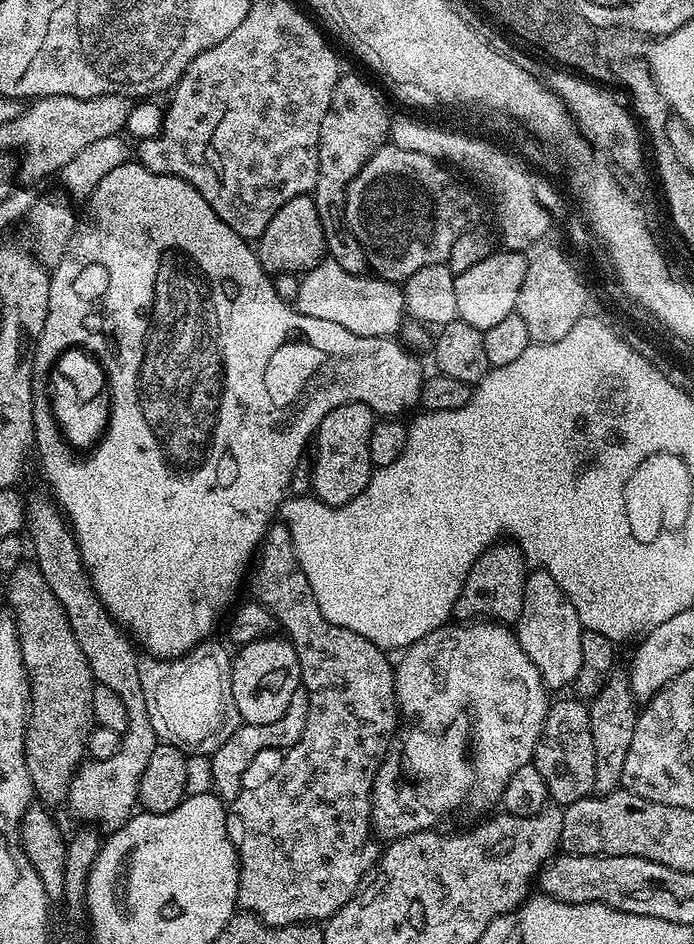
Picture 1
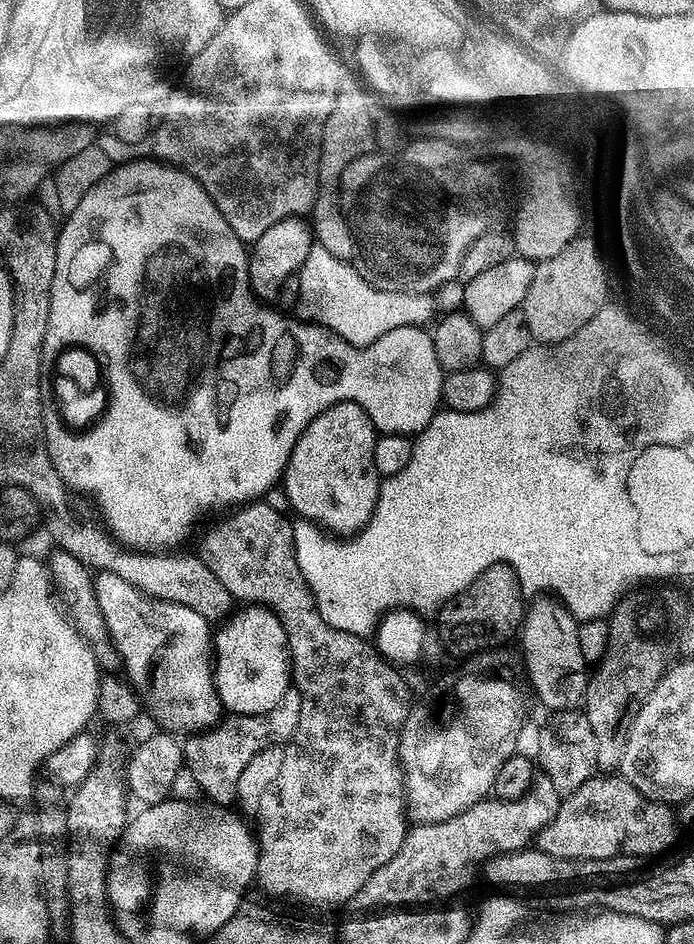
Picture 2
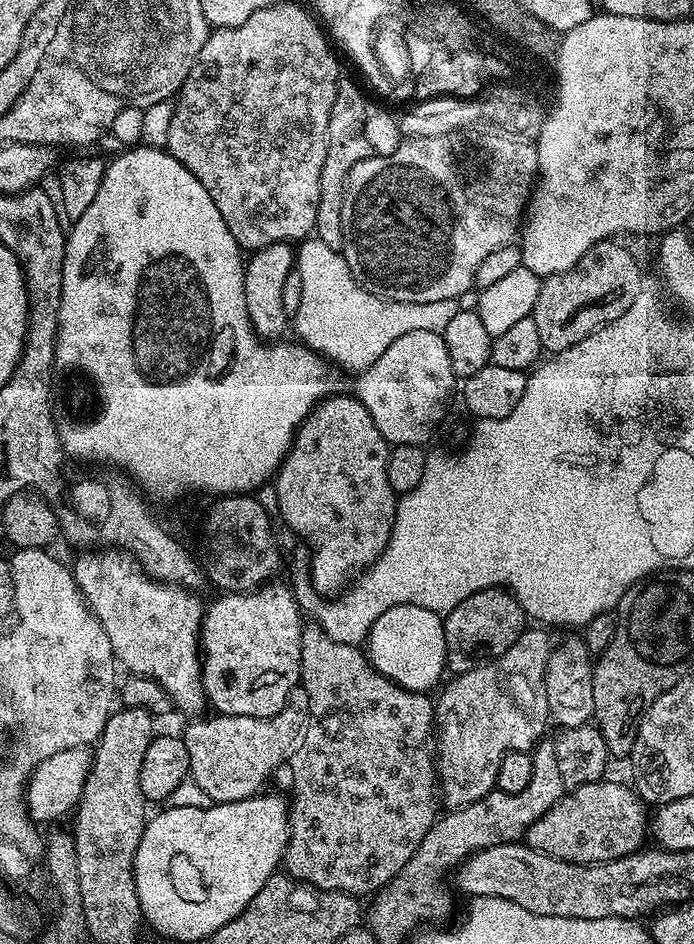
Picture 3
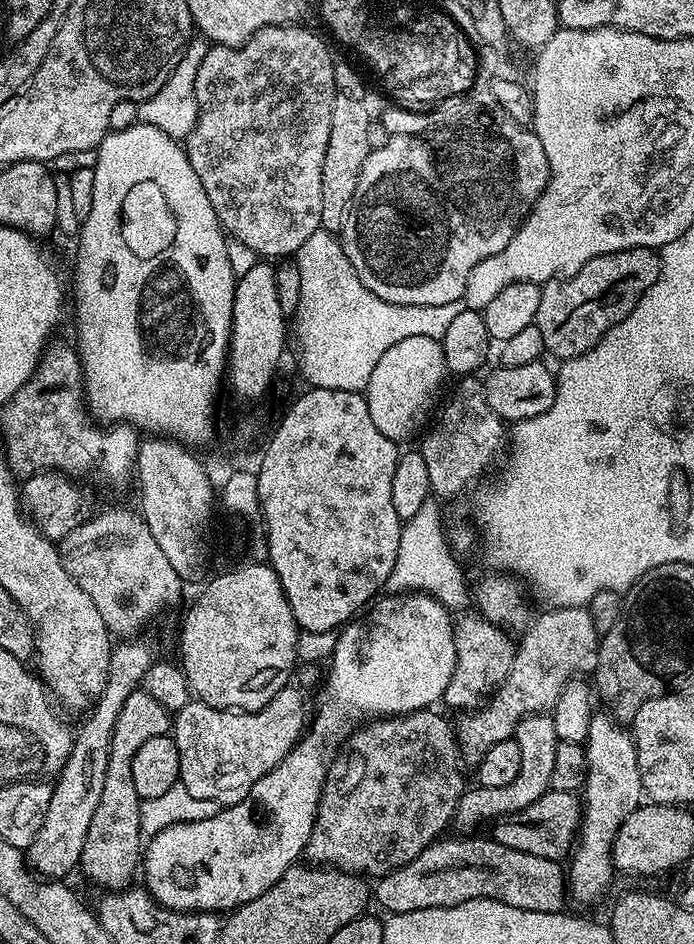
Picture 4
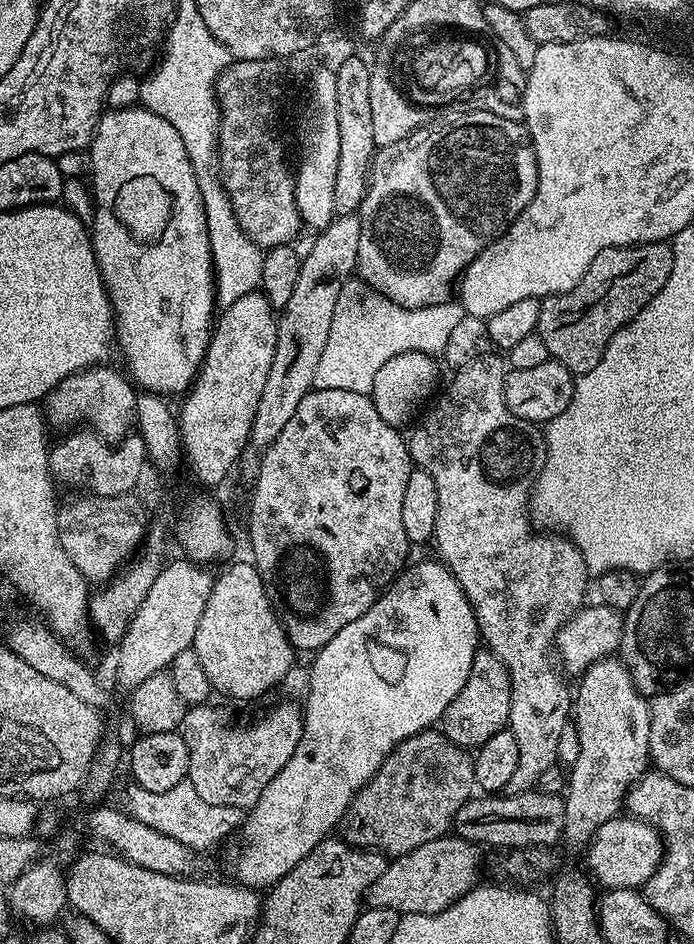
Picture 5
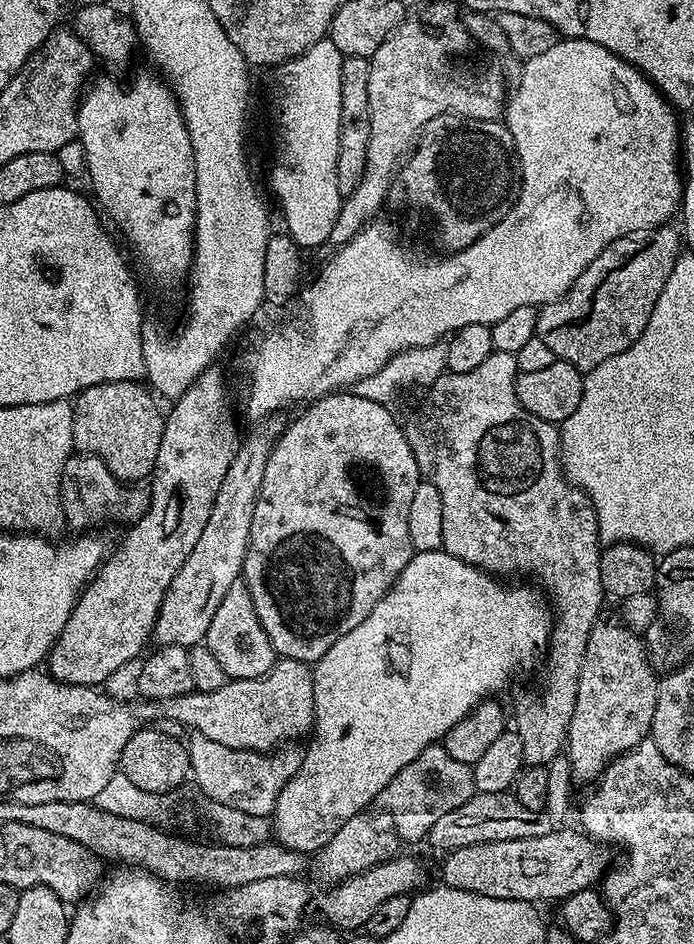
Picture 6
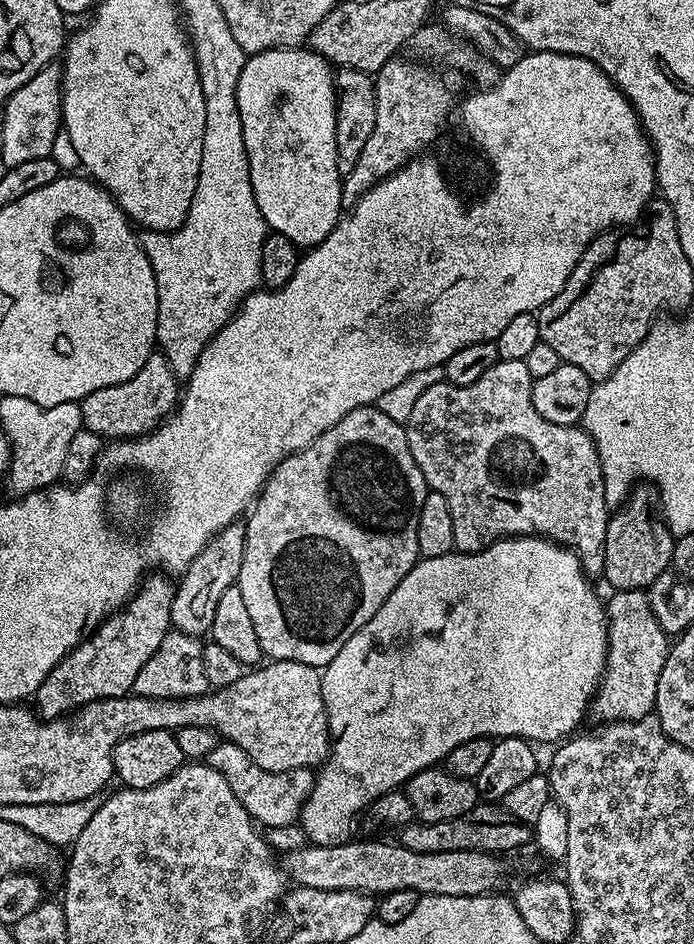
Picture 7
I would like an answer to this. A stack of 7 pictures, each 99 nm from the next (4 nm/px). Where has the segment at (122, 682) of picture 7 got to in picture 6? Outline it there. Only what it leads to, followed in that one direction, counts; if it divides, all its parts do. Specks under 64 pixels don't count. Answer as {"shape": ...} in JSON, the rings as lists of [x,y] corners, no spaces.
{"shape":[[[216,366],[206,369],[192,383],[190,390],[175,397],[173,404],[176,405],[167,409],[162,442],[158,446],[158,458],[150,477],[146,514],[142,514],[142,518],[125,531],[129,532],[121,538],[120,545],[113,554],[111,551],[96,575],[89,580],[70,618],[66,618],[62,634],[58,634],[54,646],[48,651],[46,671],[58,682],[103,685],[103,680],[110,679],[119,668],[126,667],[140,651],[145,651],[144,643],[153,639],[162,598],[170,582],[174,582],[174,574],[182,570],[182,562],[190,558],[190,550],[194,550],[206,522],[210,522],[210,510],[214,510],[214,498],[218,498],[222,478],[226,478],[226,470],[230,470],[230,462],[234,462],[242,443],[242,432],[236,429],[236,416],[232,413],[232,400],[228,397],[228,384],[218,369]]]}

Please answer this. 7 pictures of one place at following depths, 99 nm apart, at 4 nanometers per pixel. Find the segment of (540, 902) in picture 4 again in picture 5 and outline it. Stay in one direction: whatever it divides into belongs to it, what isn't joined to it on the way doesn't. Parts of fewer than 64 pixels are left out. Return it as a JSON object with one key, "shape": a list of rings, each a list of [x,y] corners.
{"shape":[[[449,834],[440,836],[434,842],[426,842],[426,846],[418,846],[418,850],[410,850],[406,854],[395,857],[387,866],[386,874],[378,877],[378,882],[370,886],[366,893],[366,904],[369,908],[389,908],[405,916],[410,914],[438,914],[449,908],[458,898],[462,898],[471,888],[477,887],[480,876],[481,849],[460,836]]]}

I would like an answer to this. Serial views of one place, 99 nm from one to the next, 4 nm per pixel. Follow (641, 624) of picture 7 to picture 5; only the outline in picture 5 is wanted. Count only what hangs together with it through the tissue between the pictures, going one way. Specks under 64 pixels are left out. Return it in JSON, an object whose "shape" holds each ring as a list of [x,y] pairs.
{"shape":[[[618,658],[600,660],[579,677],[574,688],[574,727],[578,734],[578,758],[570,766],[564,802],[563,839],[572,844],[587,845],[593,834],[606,822],[617,819],[626,804],[633,784],[650,768],[650,704],[634,686],[624,663]]]}

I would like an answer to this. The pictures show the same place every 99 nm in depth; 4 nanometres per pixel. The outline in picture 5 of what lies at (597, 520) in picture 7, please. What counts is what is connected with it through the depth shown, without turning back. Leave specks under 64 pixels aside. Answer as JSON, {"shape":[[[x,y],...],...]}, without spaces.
{"shape":[[[496,354],[480,356],[477,360],[470,362],[465,368],[459,369],[453,375],[456,377],[449,382],[448,389],[440,397],[438,397],[439,395],[435,397],[435,400],[437,399],[436,405],[434,405],[434,400],[431,407],[427,409],[427,412],[429,411],[428,417],[426,417],[426,412],[423,419],[411,429],[411,431],[413,430],[412,436],[409,435],[407,441],[408,452],[412,456],[413,465],[426,470],[426,474],[430,474],[430,478],[434,478],[434,486],[438,486],[438,518],[436,519],[436,534],[434,537],[437,554],[435,553],[435,555],[438,557],[439,563],[443,564],[448,569],[449,574],[458,582],[458,586],[462,586],[462,590],[474,610],[474,618],[480,627],[480,638],[486,645],[487,651],[495,654],[504,663],[506,670],[510,674],[510,718],[508,719],[508,728],[518,742],[518,766],[514,769],[514,775],[510,777],[506,792],[509,796],[516,796],[520,792],[533,791],[539,785],[542,774],[546,774],[546,770],[550,770],[557,763],[558,738],[562,738],[562,730],[569,727],[570,717],[574,712],[574,696],[570,691],[570,684],[568,688],[567,682],[569,683],[569,681],[565,679],[561,669],[554,663],[552,651],[558,630],[574,613],[585,607],[584,591],[587,588],[589,591],[590,573],[586,562],[582,558],[582,554],[567,536],[563,534],[541,534],[539,531],[534,530],[534,525],[530,519],[530,501],[532,498],[532,487],[536,485],[536,480],[539,478],[540,471],[544,468],[544,463],[548,457],[546,446],[544,445],[544,434],[537,425],[532,424],[529,420],[523,420],[514,414],[510,414],[510,410],[506,406],[506,394],[504,393],[506,364],[503,359],[500,361],[498,357],[492,355]]]}

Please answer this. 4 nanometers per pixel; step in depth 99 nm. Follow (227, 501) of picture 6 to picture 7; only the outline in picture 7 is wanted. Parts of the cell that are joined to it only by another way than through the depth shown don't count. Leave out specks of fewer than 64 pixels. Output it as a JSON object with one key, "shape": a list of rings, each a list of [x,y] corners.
{"shape":[[[237,522],[217,532],[211,542],[202,550],[202,554],[198,554],[198,558],[194,558],[194,562],[190,562],[188,569],[179,577],[180,584],[178,580],[175,585],[176,593],[172,599],[172,628],[175,631],[185,632],[188,636],[197,638],[203,637],[203,632],[204,635],[211,633],[214,614],[218,611],[218,598],[222,598],[222,594],[226,594],[226,590],[233,587],[240,579],[243,553],[244,524]]]}

